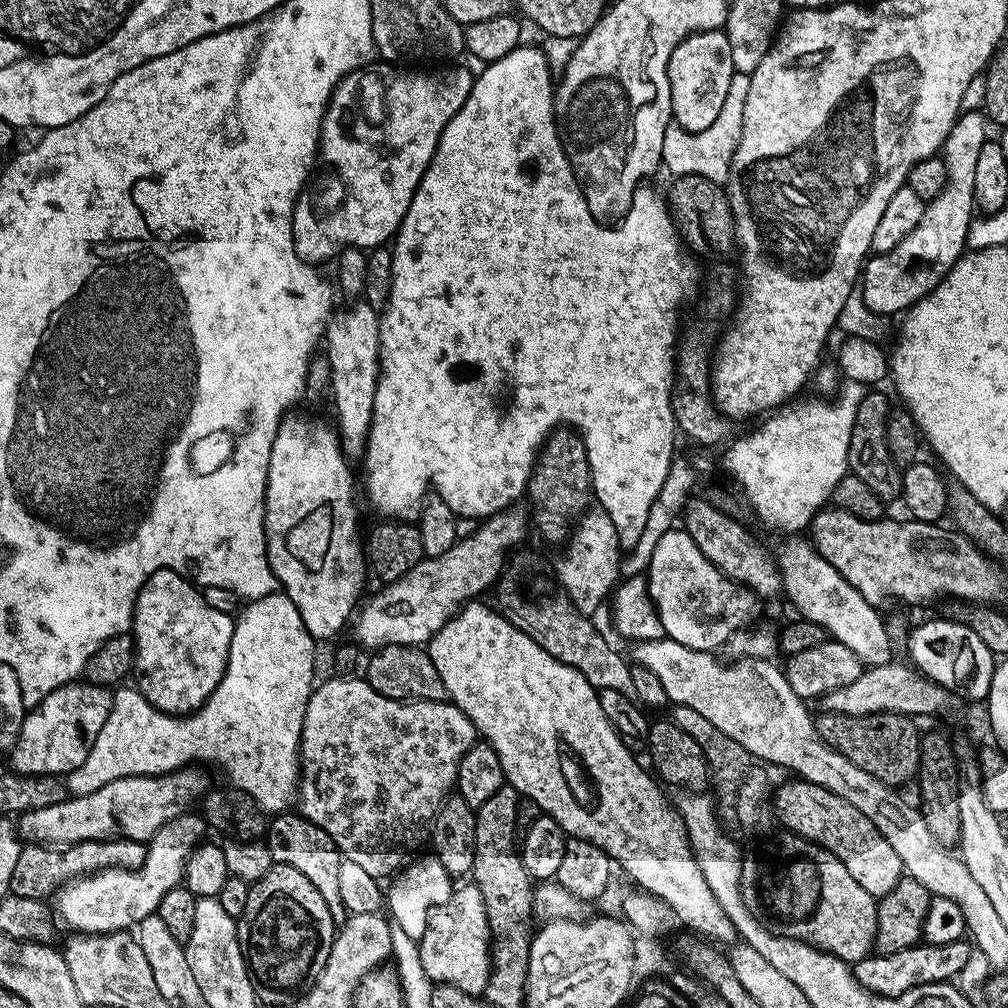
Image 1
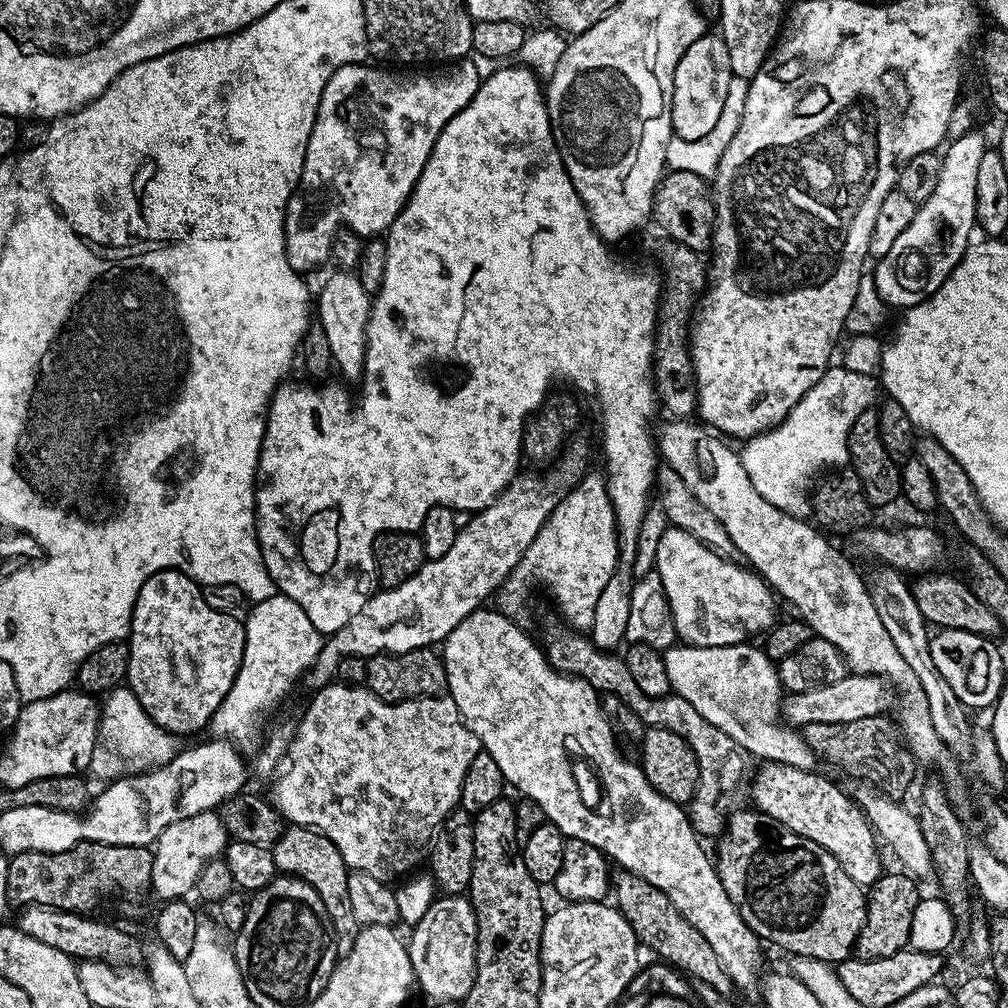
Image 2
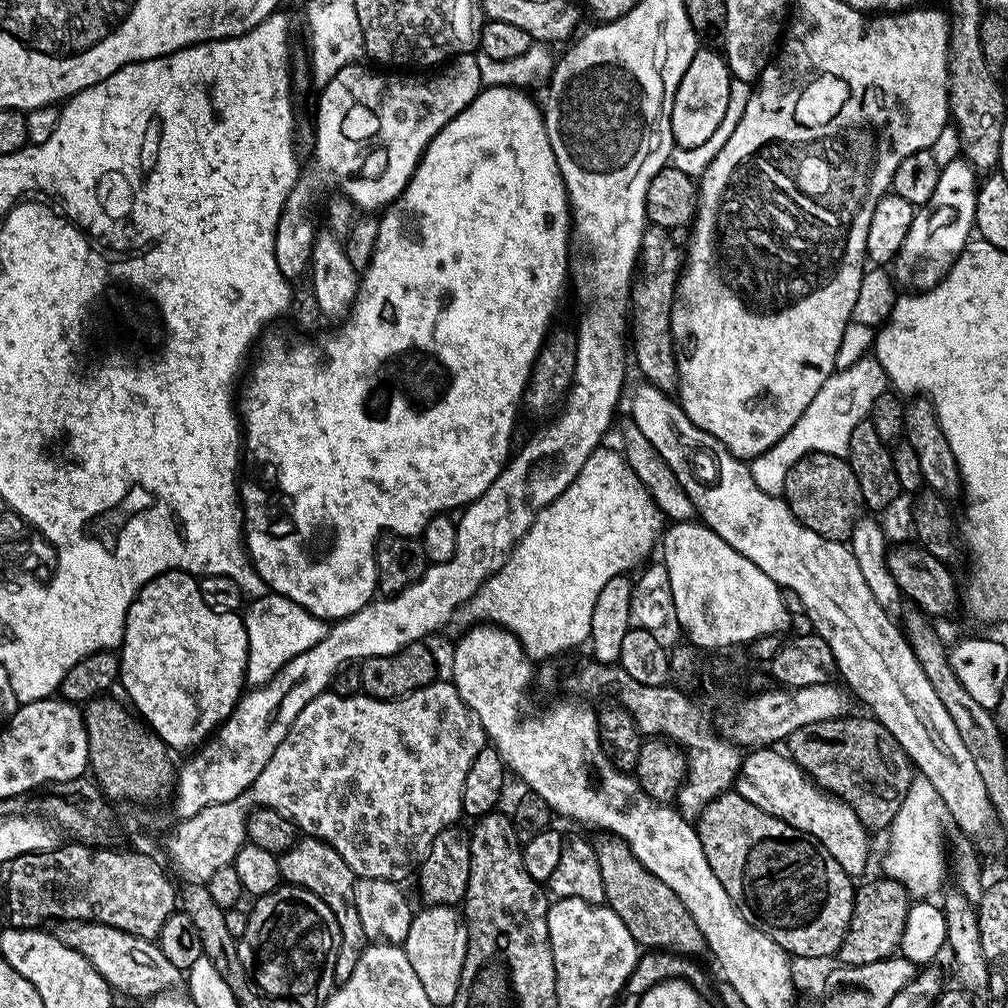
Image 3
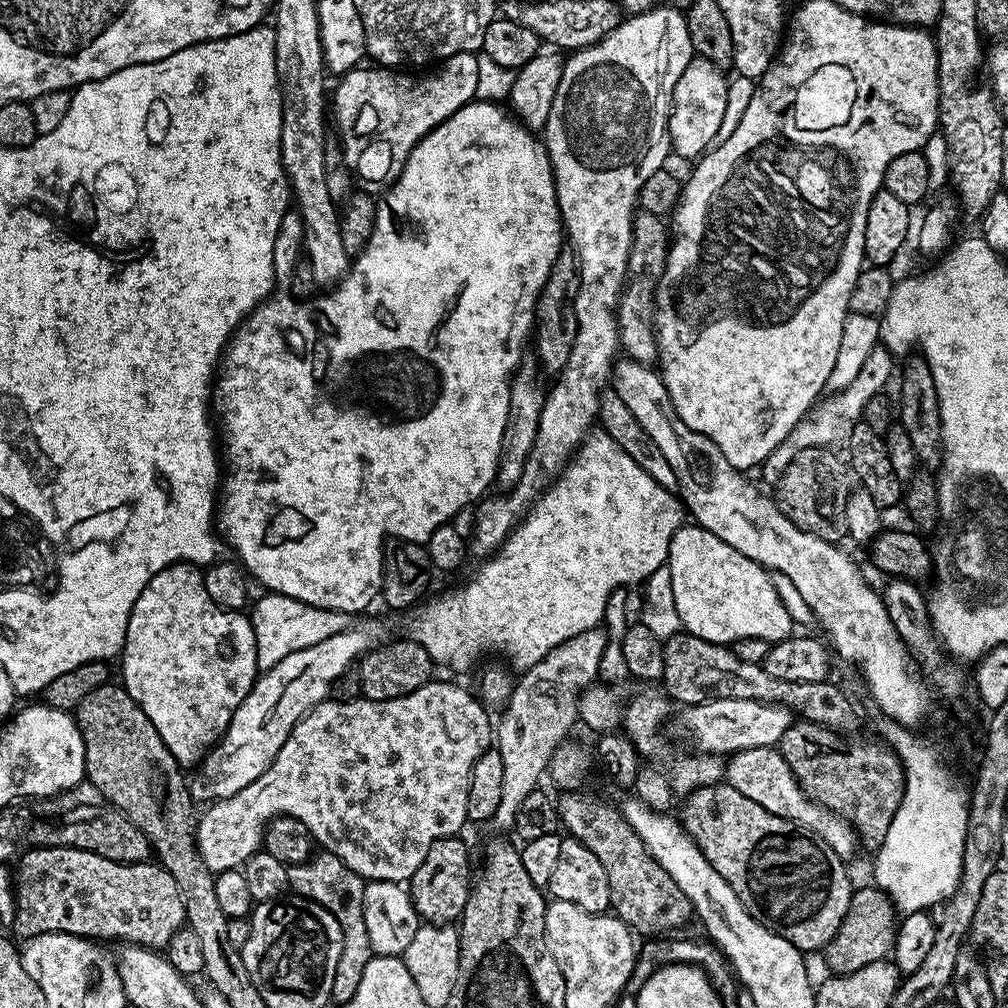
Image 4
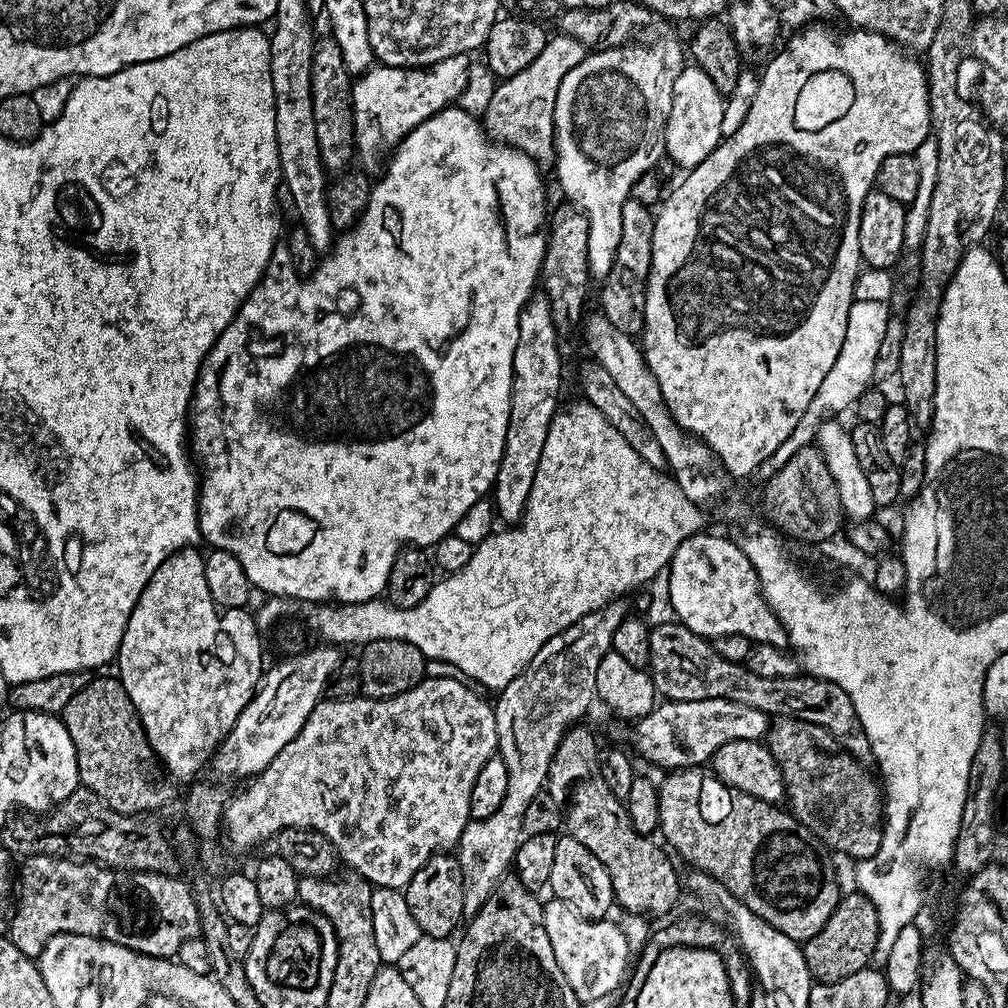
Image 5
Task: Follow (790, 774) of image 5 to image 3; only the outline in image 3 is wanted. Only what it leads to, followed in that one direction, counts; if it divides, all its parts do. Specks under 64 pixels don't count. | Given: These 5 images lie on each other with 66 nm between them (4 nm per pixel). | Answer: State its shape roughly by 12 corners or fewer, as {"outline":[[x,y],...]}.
{"outline":[[871,715],[814,722],[786,752],[865,828],[887,829],[914,765]]}

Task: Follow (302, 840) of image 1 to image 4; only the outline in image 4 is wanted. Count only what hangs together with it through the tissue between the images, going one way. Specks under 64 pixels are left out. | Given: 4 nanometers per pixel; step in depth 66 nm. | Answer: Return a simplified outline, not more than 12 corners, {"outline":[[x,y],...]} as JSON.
{"outline":[[320,850],[288,865],[289,889],[342,926],[332,1000],[354,998],[374,955],[363,876]]}

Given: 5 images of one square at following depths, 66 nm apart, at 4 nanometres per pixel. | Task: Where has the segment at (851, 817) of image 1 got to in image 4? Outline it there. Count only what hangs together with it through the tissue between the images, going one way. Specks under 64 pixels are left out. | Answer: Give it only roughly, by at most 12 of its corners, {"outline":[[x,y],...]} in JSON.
{"outline":[[779,747],[733,752],[724,780],[841,860],[851,824],[804,795]]}

